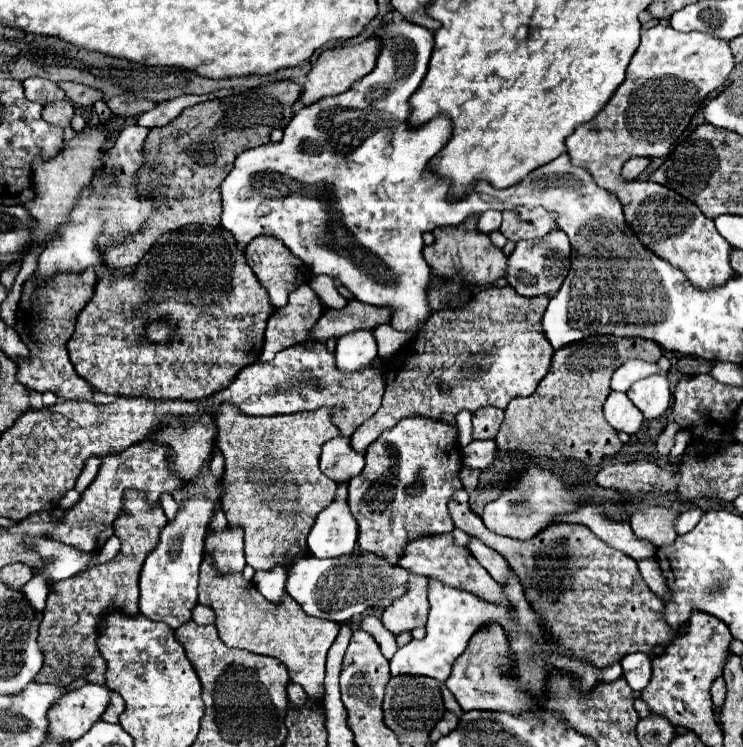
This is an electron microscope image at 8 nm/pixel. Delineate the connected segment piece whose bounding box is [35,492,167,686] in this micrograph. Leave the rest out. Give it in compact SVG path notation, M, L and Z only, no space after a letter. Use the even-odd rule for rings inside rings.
M139 492L125 494L125 514L121 514L113 524L115 534L121 540L119 554L107 564L95 564L79 576L55 582L51 594L47 596L47 606L39 628L39 644L45 652L45 664L35 676L35 682L67 686L77 676L85 676L89 682L103 684L107 664L97 648L97 626L109 608L117 606L127 616L135 616L139 612L139 574L145 558L159 542L159 534L165 524L167 518L161 506L149 506L145 496ZM85 668L91 670L85 672Z

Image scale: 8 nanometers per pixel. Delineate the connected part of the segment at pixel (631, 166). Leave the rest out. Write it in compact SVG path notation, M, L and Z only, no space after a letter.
M631 158L623 170L621 170L621 176L625 182L631 182L631 180L637 180L639 174L645 170L645 166L649 164L649 158Z

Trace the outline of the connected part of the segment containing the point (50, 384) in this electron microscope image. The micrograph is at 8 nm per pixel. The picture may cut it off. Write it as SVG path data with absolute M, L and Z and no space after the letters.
M89 268L81 274L57 274L39 288L33 284L25 286L25 294L21 296L17 308L17 324L15 330L19 332L21 340L29 348L29 358L17 360L19 374L17 380L37 392L55 392L61 398L75 398L75 400L91 400L93 388L75 372L69 356L67 356L67 340L73 336L77 314L89 302L95 292L97 274Z

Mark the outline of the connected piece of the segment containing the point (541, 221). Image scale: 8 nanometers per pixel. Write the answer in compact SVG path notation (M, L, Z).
M513 208L503 212L503 224L501 224L501 234L507 240L519 242L519 240L533 240L533 238L543 238L549 232L557 230L557 220L551 212L547 212L545 208Z

